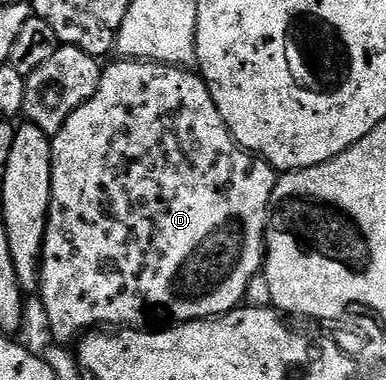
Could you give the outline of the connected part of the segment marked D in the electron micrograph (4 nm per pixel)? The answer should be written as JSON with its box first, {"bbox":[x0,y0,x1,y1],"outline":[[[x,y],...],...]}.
{"bbox":[37,59,280,345],"outline":[[[126,59],[125,61],[118,62],[122,63],[114,63],[111,67],[107,66],[103,70],[98,92],[84,105],[80,105],[80,109],[76,109],[76,113],[72,113],[72,117],[68,117],[68,121],[64,121],[64,129],[60,129],[60,133],[52,136],[50,144],[52,189],[50,190],[50,212],[46,218],[46,232],[42,242],[42,265],[38,269],[37,294],[39,296],[42,295],[42,307],[46,310],[46,319],[50,322],[51,333],[54,334],[53,342],[58,345],[69,344],[69,339],[71,341],[77,340],[79,336],[89,332],[91,329],[142,329],[149,324],[146,323],[149,319],[170,319],[166,321],[180,324],[191,323],[197,319],[216,319],[227,315],[230,311],[235,311],[236,308],[243,306],[246,290],[248,289],[248,281],[252,281],[252,277],[260,274],[264,267],[266,257],[266,222],[270,220],[270,202],[272,201],[274,187],[280,178],[279,172],[271,167],[265,159],[255,158],[249,151],[243,151],[239,147],[236,140],[232,137],[228,125],[224,125],[224,117],[220,117],[220,109],[216,109],[216,101],[212,101],[212,93],[208,89],[206,82],[202,80],[201,74],[184,67],[171,67],[169,63],[152,63],[137,59]]]}

